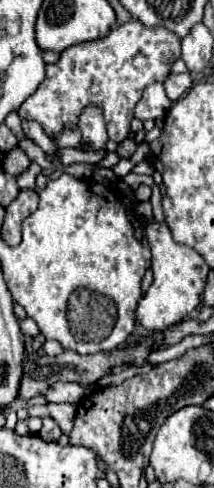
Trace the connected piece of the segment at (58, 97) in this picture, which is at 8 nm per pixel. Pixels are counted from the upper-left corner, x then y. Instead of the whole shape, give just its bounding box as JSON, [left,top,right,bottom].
[20,20,180,144]

